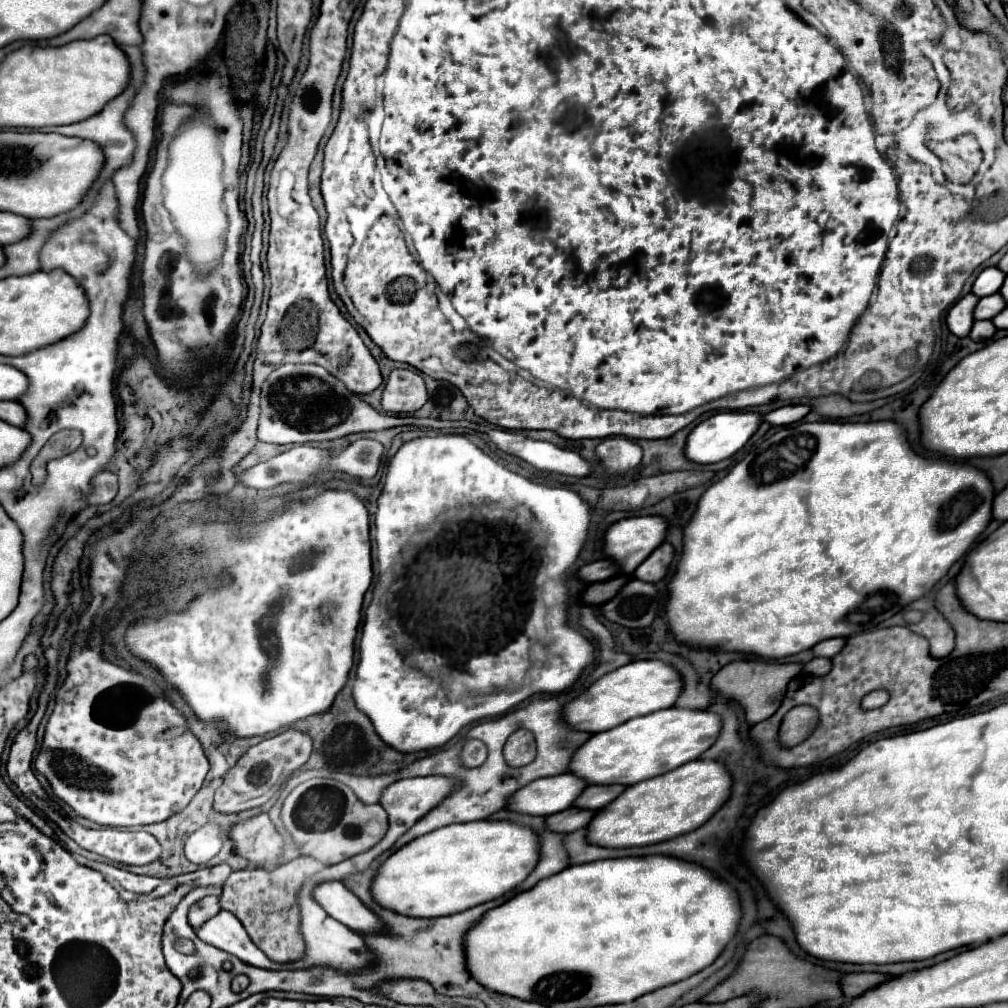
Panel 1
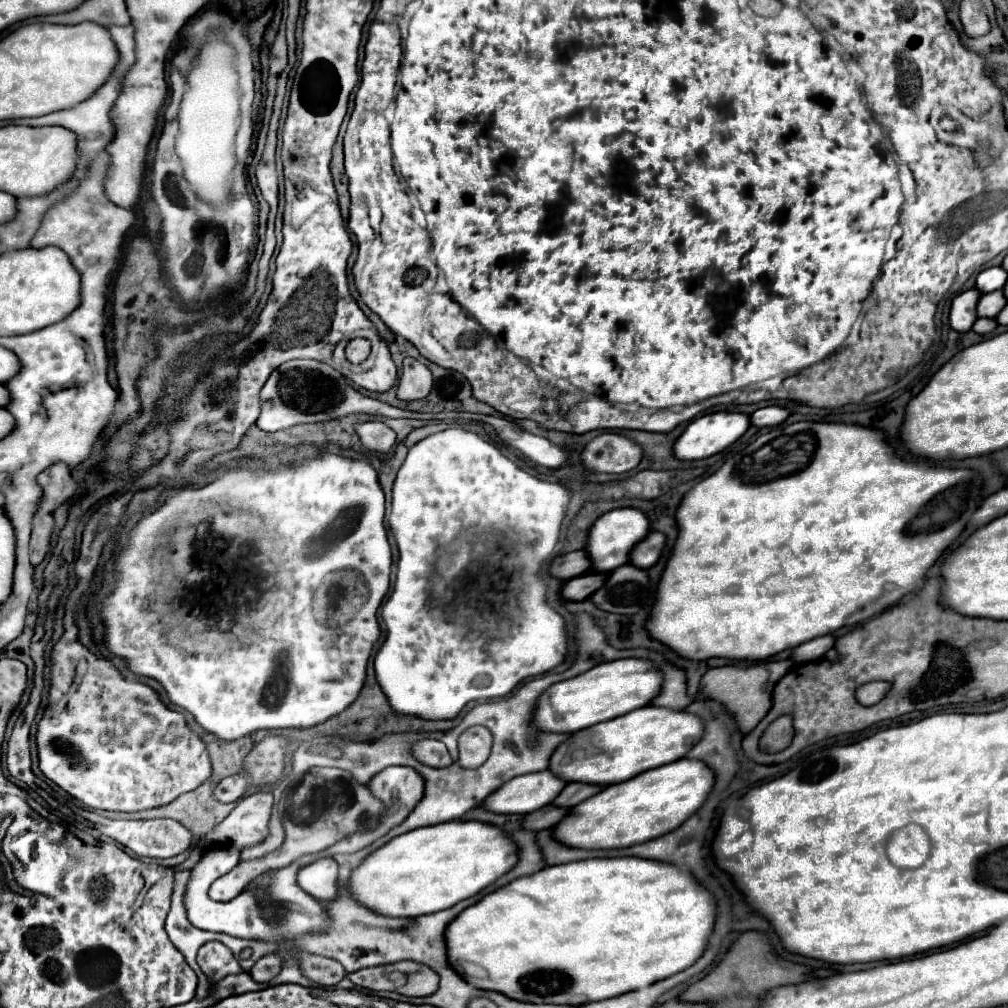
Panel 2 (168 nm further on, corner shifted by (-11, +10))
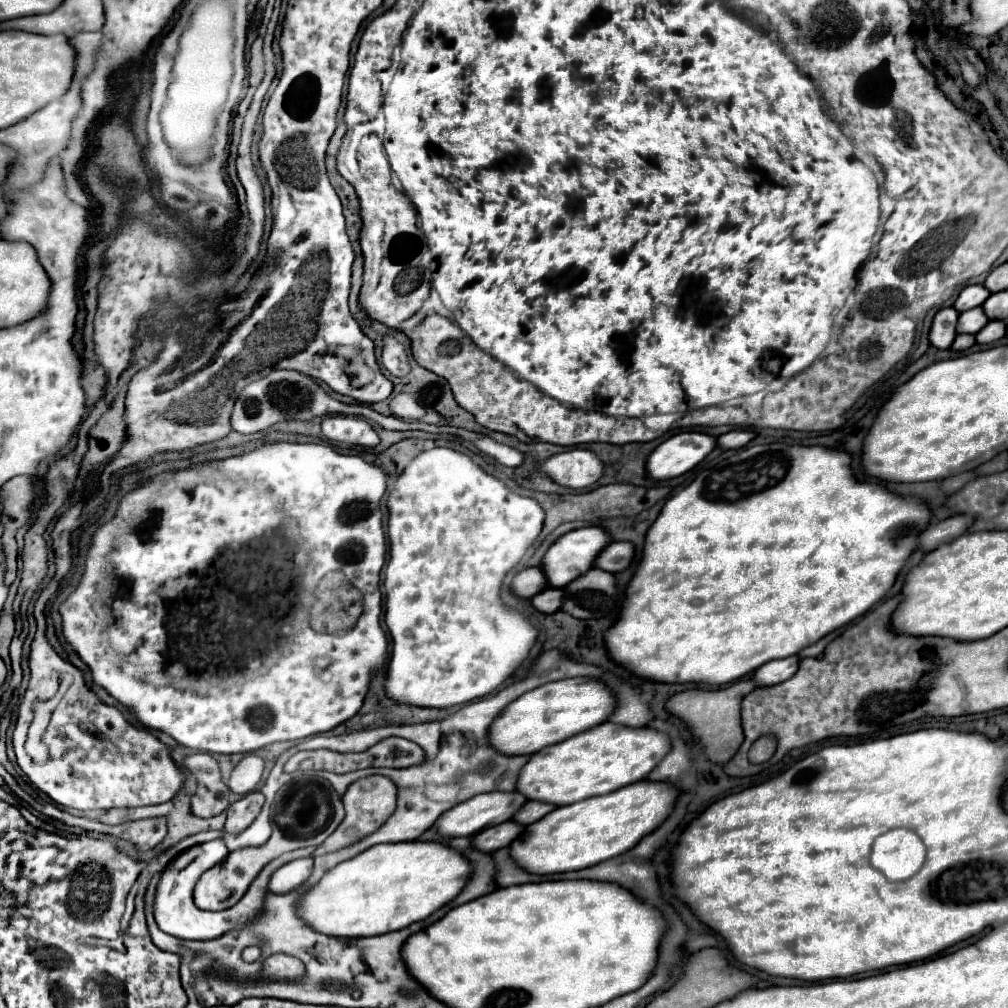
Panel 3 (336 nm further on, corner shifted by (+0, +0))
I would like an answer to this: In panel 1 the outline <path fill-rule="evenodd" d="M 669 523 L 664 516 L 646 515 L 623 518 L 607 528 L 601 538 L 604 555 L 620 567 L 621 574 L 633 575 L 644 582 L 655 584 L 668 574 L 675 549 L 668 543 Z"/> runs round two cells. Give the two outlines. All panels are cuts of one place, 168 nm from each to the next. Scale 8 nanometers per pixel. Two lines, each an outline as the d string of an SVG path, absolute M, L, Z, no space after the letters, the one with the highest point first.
M646 515L623 518L607 528L601 538L603 540L602 550L604 555L620 567L621 574L633 575L634 570L642 564L649 554L652 554L661 543L667 541L669 523L664 516Z
M668 541L661 545L649 554L642 564L634 570L633 577L639 578L644 582L655 584L660 582L668 574L668 570L674 560L675 549Z

